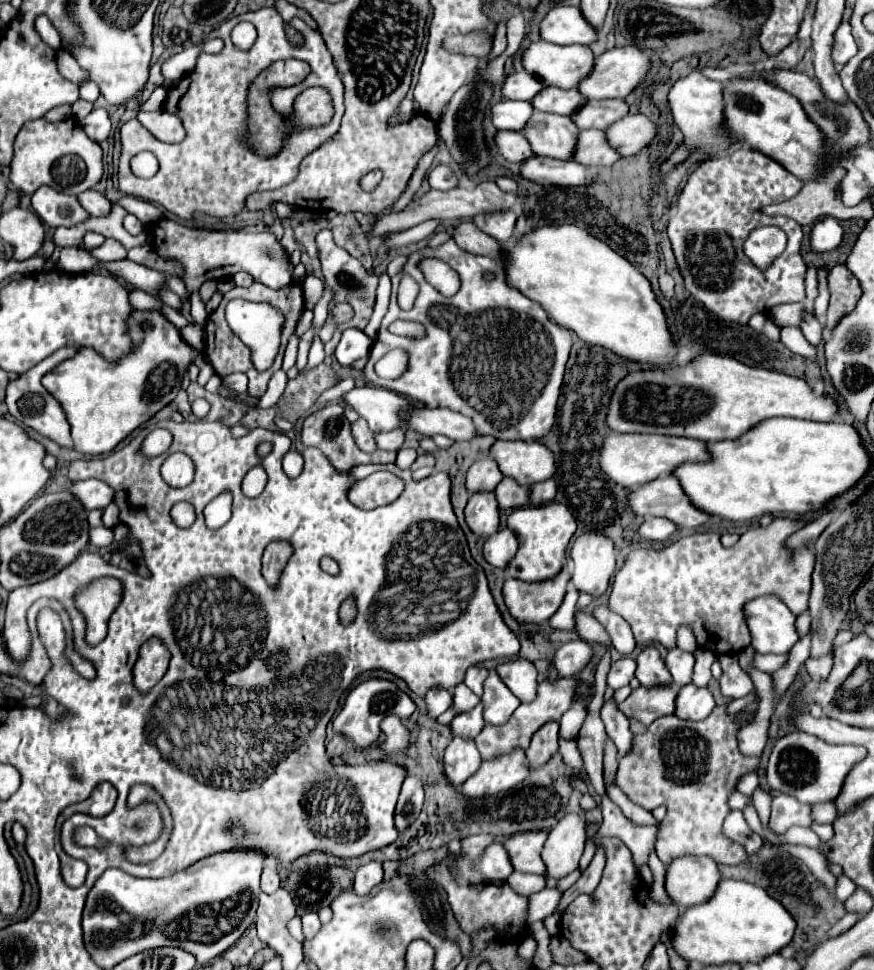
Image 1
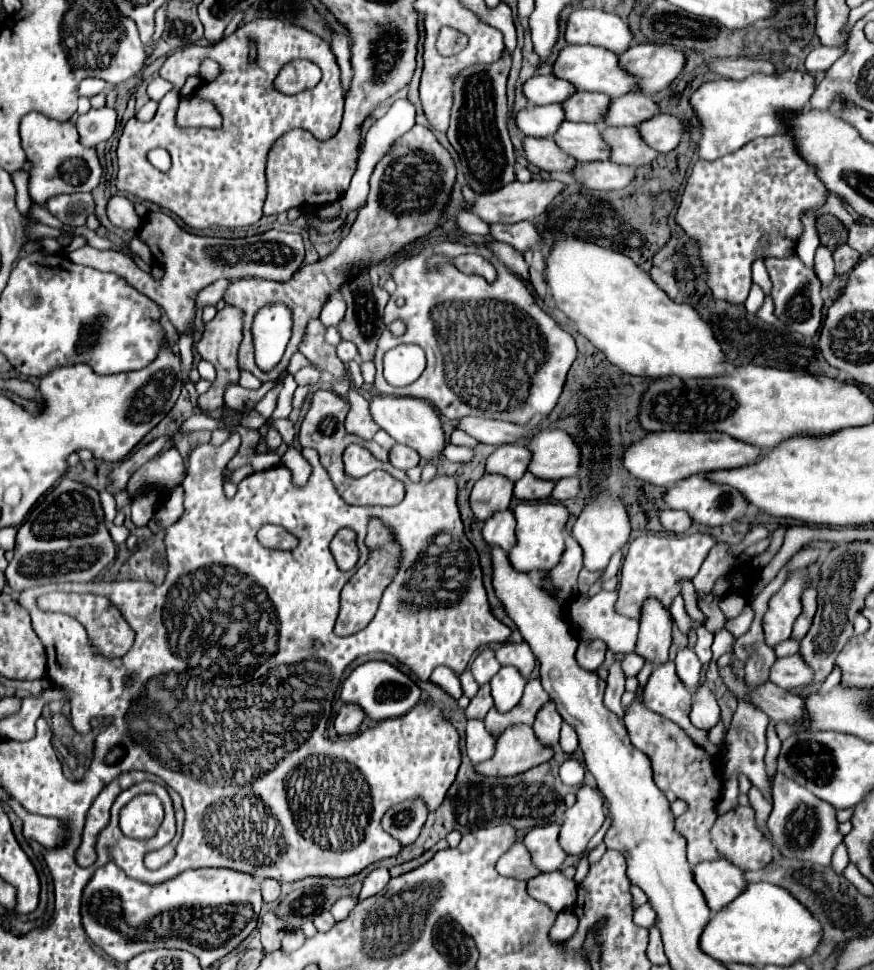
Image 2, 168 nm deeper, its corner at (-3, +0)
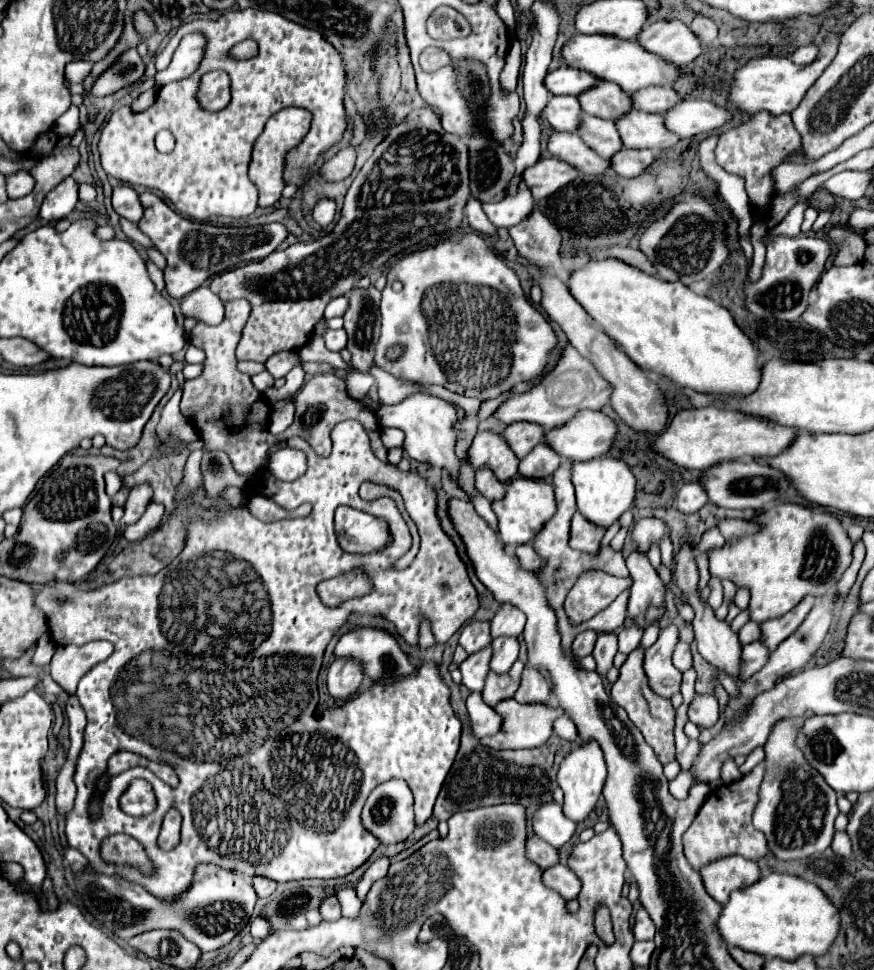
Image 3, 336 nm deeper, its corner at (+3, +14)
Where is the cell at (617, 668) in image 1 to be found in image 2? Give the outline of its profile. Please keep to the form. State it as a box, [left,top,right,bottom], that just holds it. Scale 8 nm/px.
[620,654,644,678]

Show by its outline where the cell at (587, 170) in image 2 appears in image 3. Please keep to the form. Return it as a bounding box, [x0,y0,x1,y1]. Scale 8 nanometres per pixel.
[612,148,658,178]

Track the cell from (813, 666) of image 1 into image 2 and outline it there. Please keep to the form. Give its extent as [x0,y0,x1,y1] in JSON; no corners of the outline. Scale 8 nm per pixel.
[770,654,814,690]

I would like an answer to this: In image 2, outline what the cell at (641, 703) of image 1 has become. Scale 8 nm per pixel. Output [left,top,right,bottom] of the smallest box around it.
[642,662,720,754]

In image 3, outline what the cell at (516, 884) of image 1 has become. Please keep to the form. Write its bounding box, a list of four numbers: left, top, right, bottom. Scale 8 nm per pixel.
[544,864,582,900]

